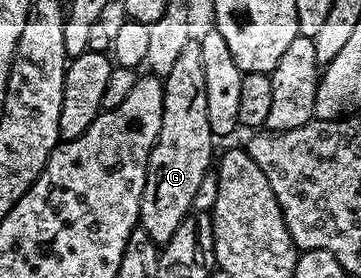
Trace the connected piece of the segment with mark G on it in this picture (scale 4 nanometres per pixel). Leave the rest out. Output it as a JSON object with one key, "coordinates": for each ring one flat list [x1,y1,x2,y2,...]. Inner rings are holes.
{"coordinates":[[190,41,186,49,182,49,174,69,163,76,162,82,162,129,148,158,139,221,142,230,158,245,168,243,178,230,178,225,182,225,182,221,190,214,194,193,198,193,214,163,214,136,210,129,210,117,206,117,206,69,202,69,202,49,199,42]]}

